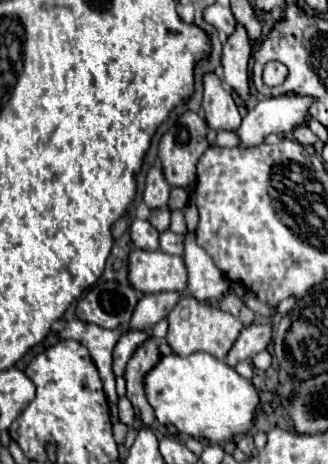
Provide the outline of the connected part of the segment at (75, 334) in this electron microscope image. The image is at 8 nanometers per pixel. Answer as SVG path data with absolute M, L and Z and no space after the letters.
M70 321L64 331L60 333L62 339L74 339L78 343L84 343L88 351L92 353L92 361L98 367L100 379L104 383L106 397L112 405L118 403L118 395L114 389L114 375L112 375L112 349L120 335L128 333L130 327L116 327L116 331L108 331L104 327L96 327L94 323L84 323L84 321Z

